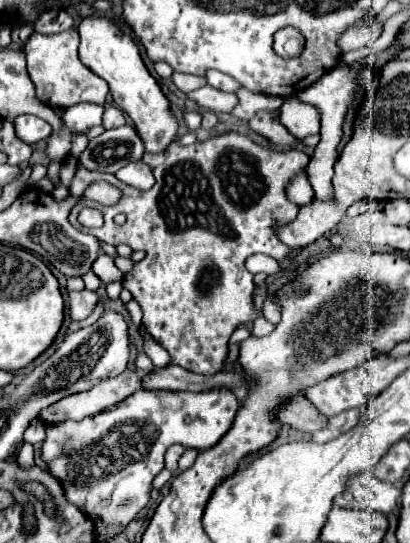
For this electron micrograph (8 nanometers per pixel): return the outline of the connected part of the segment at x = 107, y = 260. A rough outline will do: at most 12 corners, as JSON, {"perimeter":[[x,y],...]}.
{"perimeter":[[101,253],[93,271],[107,285],[121,281],[121,271],[113,257]]}

